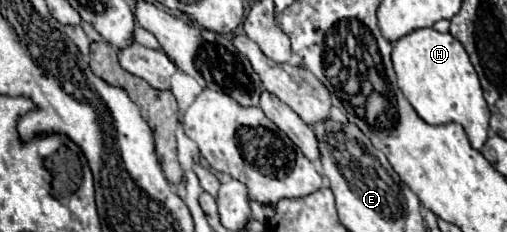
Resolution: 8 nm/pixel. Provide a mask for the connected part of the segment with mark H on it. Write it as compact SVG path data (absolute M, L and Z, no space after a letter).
M419 28L393 42L391 60L397 74L397 86L415 112L427 124L461 124L471 146L481 150L489 138L489 108L463 44L449 32L441 34L435 28Z

